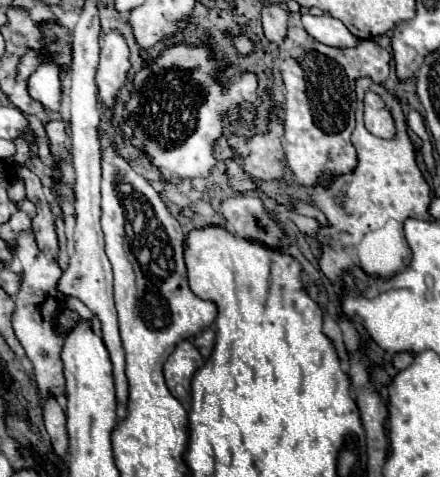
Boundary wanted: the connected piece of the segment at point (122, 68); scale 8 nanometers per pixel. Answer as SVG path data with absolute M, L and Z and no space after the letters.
M110 30L100 40L100 66L96 72L96 84L100 90L100 98L106 106L106 116L102 118L100 130L110 140L114 138L114 126L106 118L112 116L114 98L116 98L120 86L124 86L128 80L128 70L130 70L128 54L130 54L128 44L118 30Z

